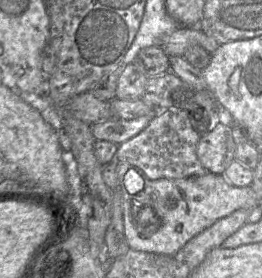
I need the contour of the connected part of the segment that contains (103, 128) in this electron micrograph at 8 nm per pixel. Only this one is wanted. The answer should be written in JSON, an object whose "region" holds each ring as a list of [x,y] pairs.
{"region":[[[146,115],[133,120],[109,119],[92,125],[96,140],[112,142],[118,146],[142,132],[155,115]]]}

